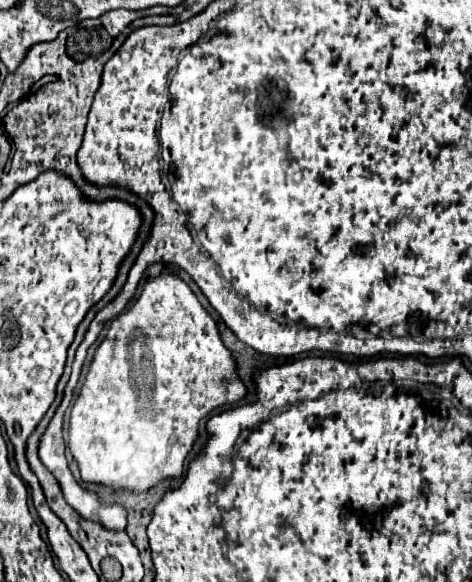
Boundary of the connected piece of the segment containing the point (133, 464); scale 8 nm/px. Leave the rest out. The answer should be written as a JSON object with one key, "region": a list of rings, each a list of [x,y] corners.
{"region":[[[160,275],[146,283],[142,295],[130,311],[112,321],[106,339],[96,349],[80,397],[70,413],[68,447],[78,461],[84,481],[144,493],[164,477],[180,477],[184,459],[196,439],[200,419],[212,409],[234,403],[244,395],[246,387],[238,379],[234,359],[218,335],[216,321],[206,313],[196,295],[180,277]]]}

